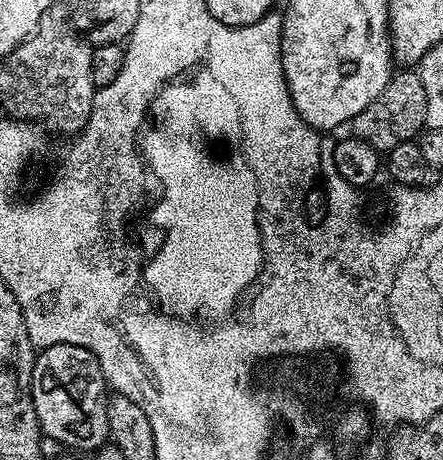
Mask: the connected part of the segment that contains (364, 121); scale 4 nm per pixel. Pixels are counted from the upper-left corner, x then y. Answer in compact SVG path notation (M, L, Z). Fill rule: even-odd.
M396 71L385 90L381 90L381 94L377 94L377 98L373 98L373 102L369 102L369 106L365 106L365 110L361 110L361 114L355 116L349 128L355 137L369 142L369 146L376 148L380 154L386 154L393 146L401 146L401 142L415 140L425 128L425 86L421 86L418 71Z

